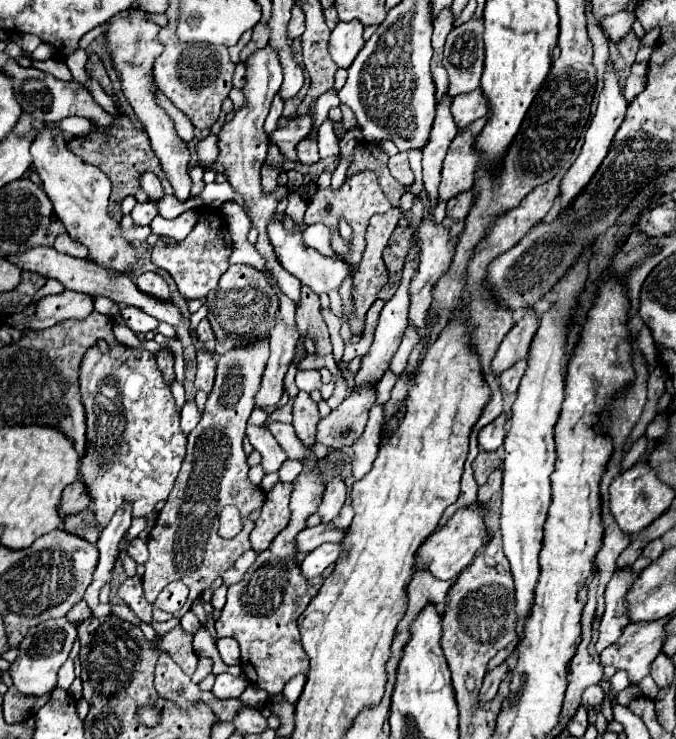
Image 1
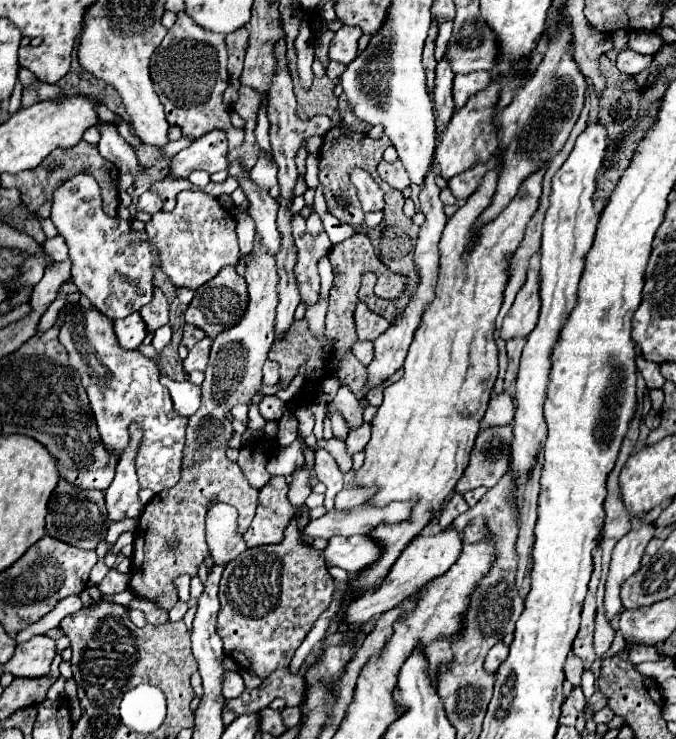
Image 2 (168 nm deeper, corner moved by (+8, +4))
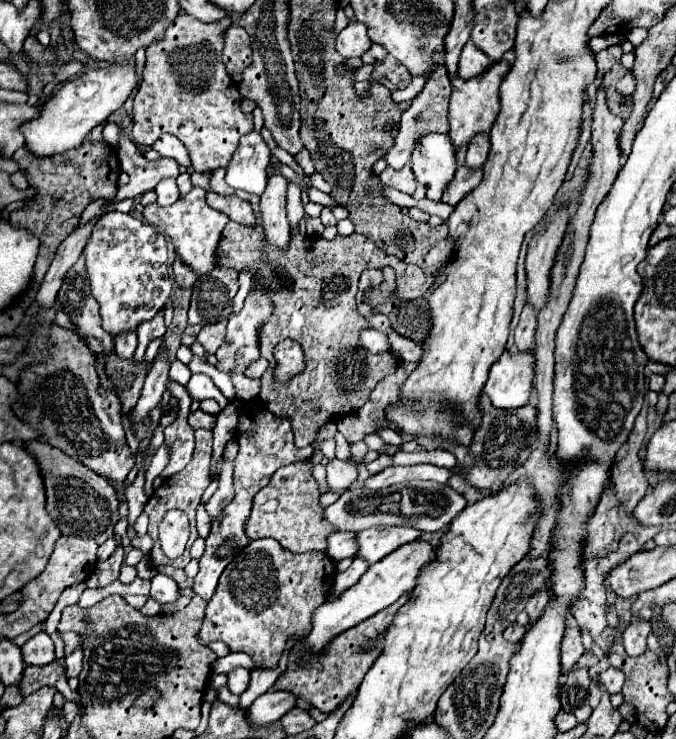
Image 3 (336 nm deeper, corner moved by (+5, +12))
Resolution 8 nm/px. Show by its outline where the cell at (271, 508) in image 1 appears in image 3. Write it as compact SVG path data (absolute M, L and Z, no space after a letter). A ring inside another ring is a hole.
M305 462L289 464L279 468L271 482L255 494L251 516L247 518L245 532L251 540L257 538L275 538L283 544L283 548L291 552L309 552L309 550L325 550L327 536L335 532L335 528L323 518L323 506L319 504L319 484L311 476L311 470Z

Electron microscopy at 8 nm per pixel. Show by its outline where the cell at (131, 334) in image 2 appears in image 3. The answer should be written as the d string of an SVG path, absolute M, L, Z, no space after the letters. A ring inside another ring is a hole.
M127 332L127 336L115 338L115 352L123 358L131 358L137 348L137 332Z

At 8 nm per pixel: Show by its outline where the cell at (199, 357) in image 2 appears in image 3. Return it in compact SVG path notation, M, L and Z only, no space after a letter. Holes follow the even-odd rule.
M225 320L221 322L215 322L215 324L207 324L201 328L199 336L197 336L197 342L205 348L207 354L215 354L217 348L221 346L223 338L225 338Z

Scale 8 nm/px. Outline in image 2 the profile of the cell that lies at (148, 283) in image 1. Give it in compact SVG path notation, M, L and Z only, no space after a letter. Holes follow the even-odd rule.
M156 288L156 296L148 308L140 310L140 316L146 324L146 332L156 332L164 324L168 324L168 300L160 288Z

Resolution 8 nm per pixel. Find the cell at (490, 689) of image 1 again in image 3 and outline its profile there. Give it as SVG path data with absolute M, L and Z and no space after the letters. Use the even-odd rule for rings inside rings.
M511 624L511 626L507 626L505 628L505 632L503 632L503 638L507 640L507 642L519 642L521 640L521 636L525 634L525 626L519 626L519 624Z

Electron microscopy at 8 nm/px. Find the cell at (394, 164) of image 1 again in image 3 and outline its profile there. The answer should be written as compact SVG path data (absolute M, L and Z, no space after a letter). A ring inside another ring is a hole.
M407 164L403 170L385 168L379 178L381 178L383 184L393 186L393 188L397 188L397 190L401 190L401 192L407 192L407 194L413 194L413 192L415 192L415 176L413 176L409 164Z

